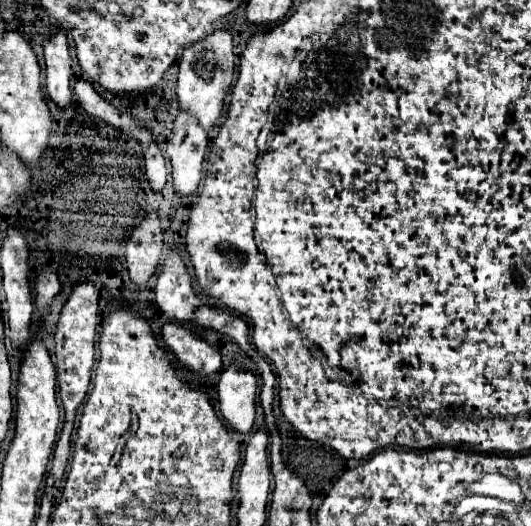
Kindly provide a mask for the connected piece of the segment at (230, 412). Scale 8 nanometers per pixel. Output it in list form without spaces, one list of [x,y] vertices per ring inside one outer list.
[[[232,363],[218,381],[218,403],[224,423],[238,435],[248,435],[256,413],[256,377],[250,369]]]

